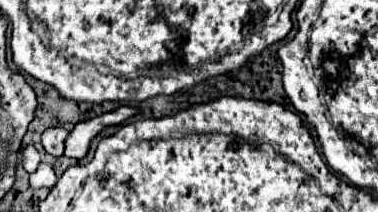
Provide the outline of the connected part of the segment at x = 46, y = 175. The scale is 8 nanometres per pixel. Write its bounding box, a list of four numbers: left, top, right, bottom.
[29,163,57,189]

